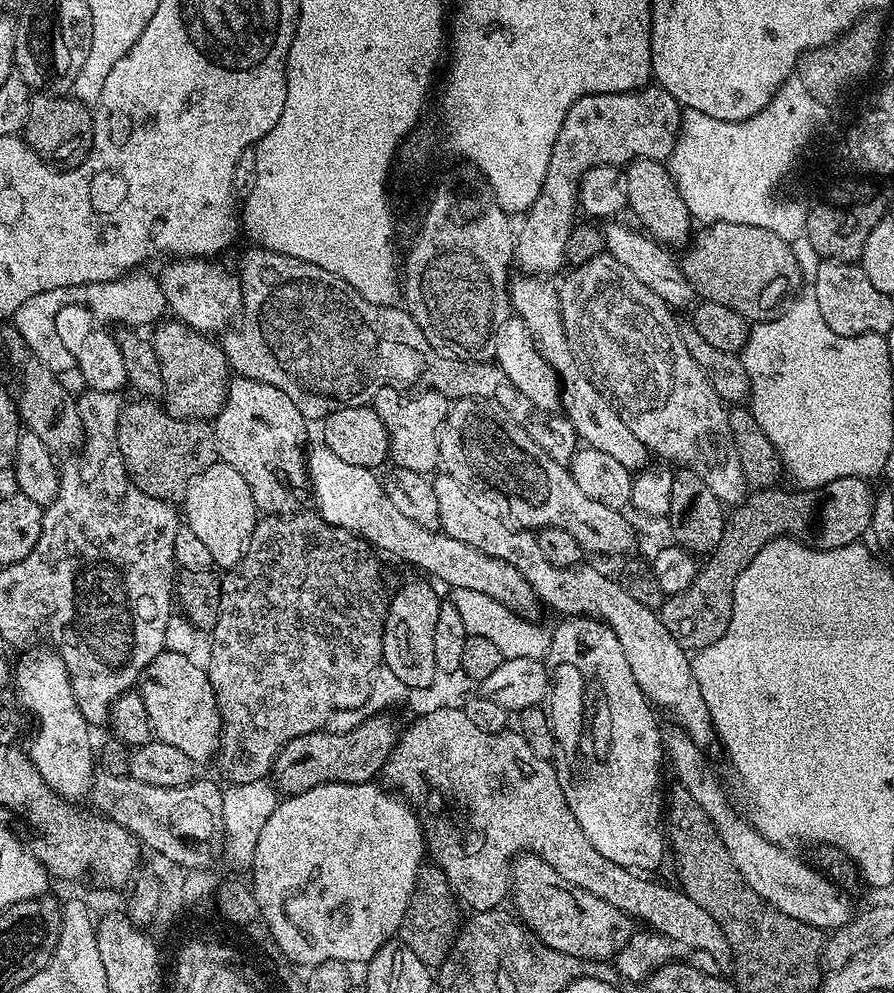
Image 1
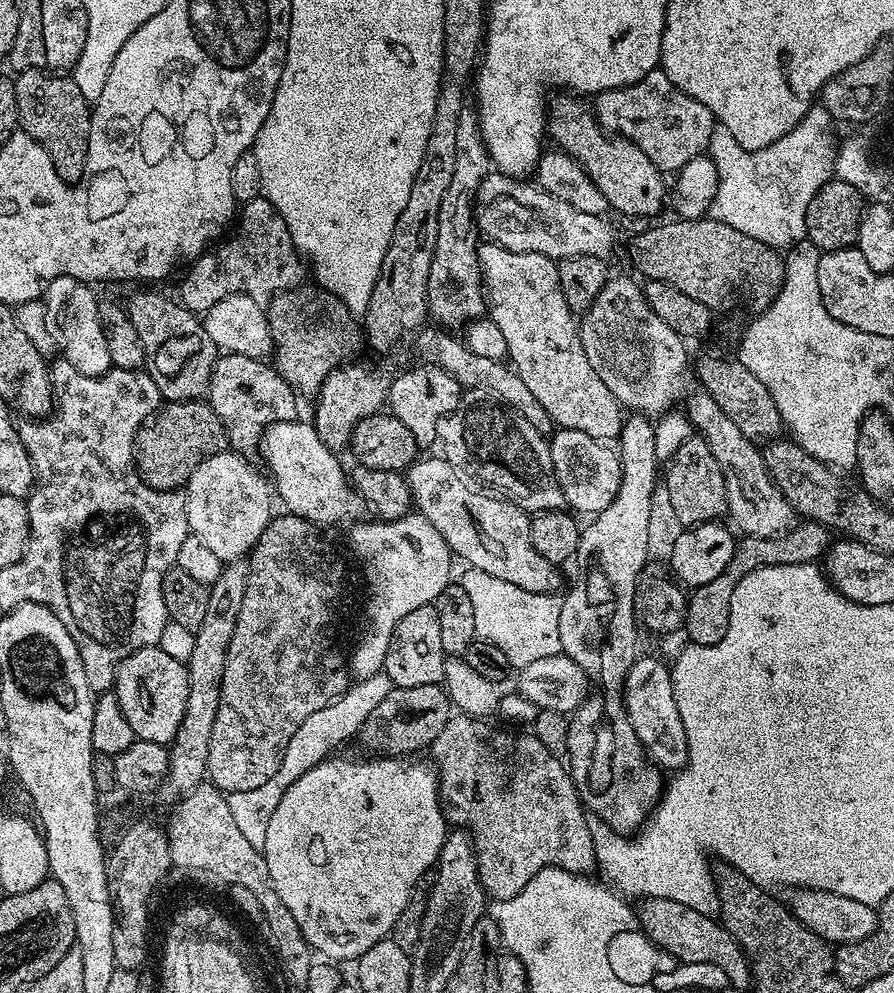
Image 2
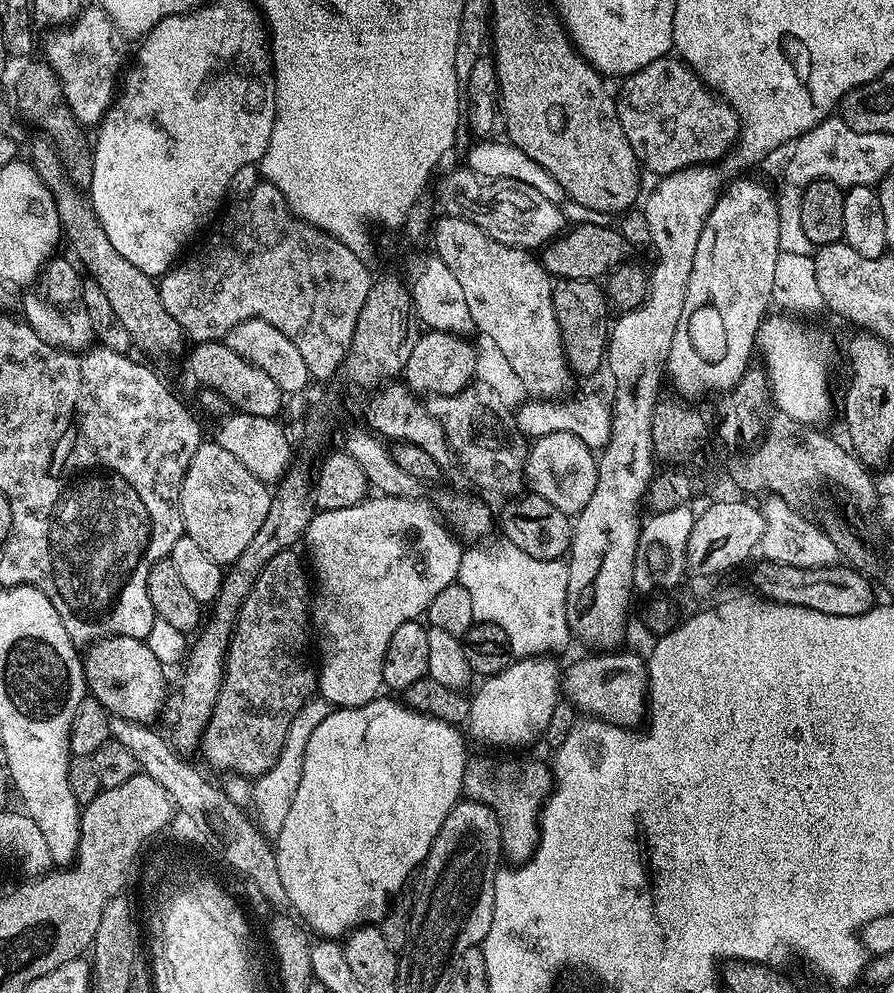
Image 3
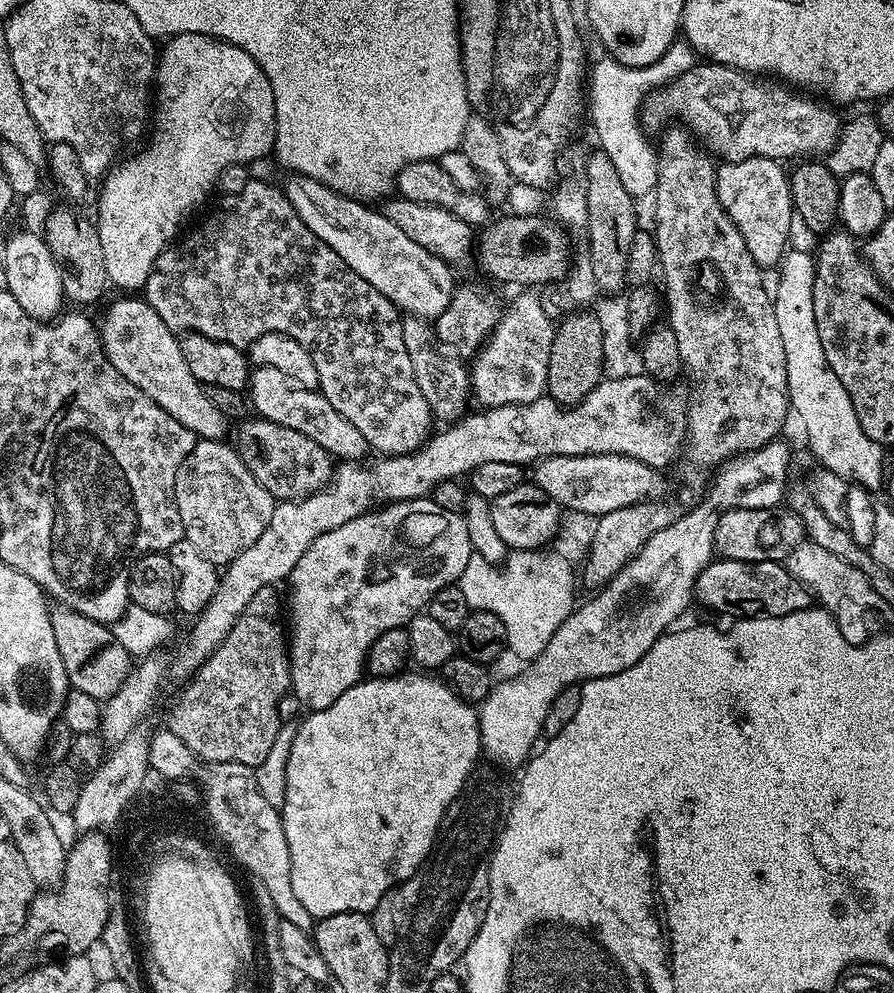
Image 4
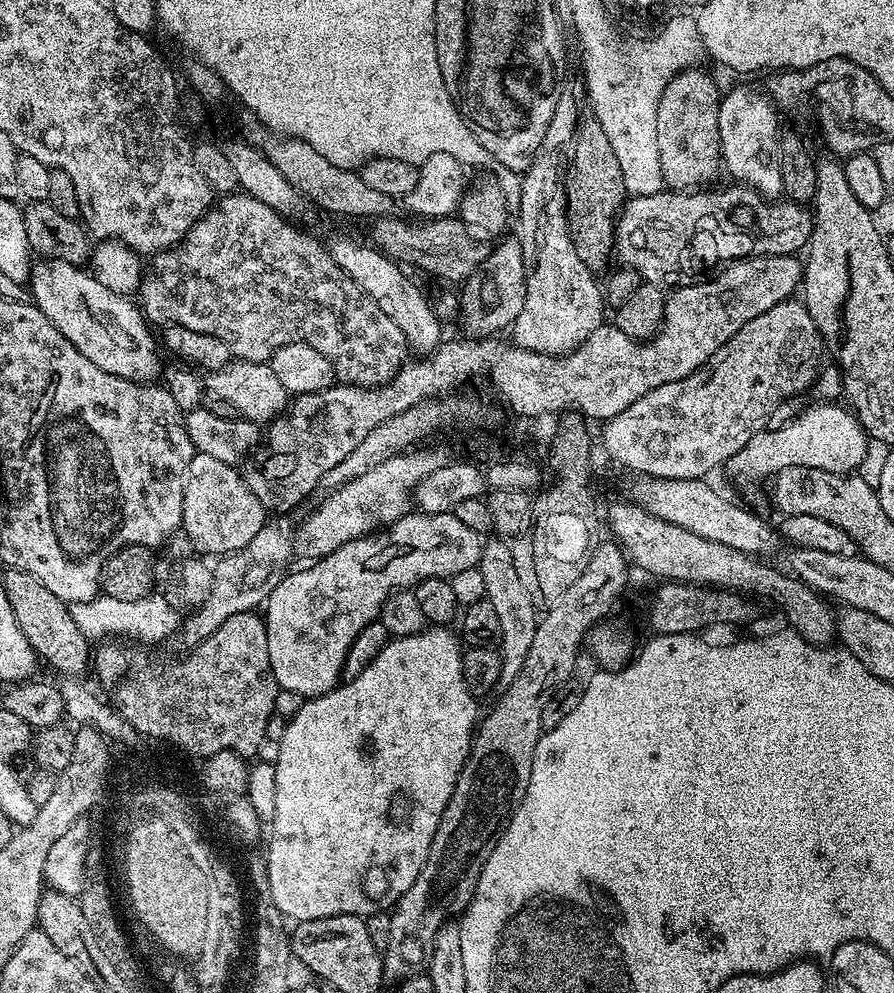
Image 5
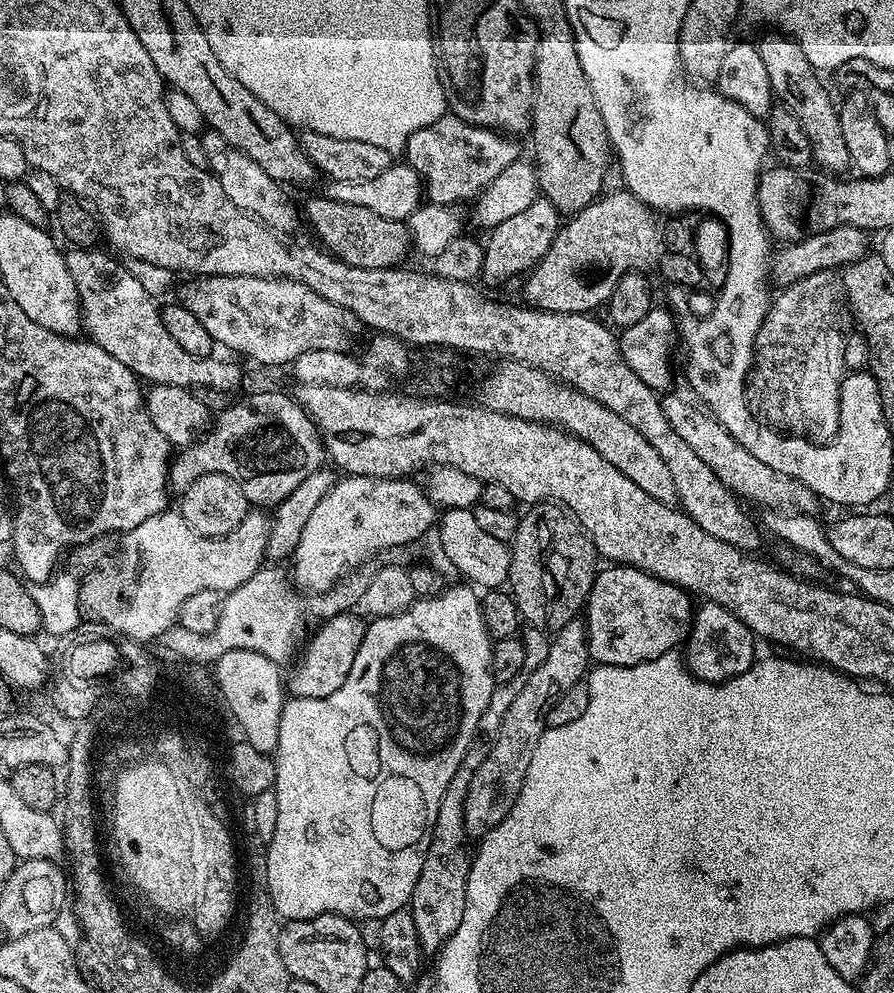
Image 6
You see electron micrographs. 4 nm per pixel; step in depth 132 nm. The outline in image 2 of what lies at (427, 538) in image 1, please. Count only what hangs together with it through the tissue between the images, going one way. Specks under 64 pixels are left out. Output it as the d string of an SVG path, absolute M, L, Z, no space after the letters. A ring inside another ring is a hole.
M283 420L272 424L258 445L259 455L264 455L268 463L267 475L274 485L275 495L285 504L287 511L301 516L317 526L324 524L351 525L359 521L366 512L364 499L355 491L346 475L346 468L340 465L335 451L323 444L311 423L289 422Z

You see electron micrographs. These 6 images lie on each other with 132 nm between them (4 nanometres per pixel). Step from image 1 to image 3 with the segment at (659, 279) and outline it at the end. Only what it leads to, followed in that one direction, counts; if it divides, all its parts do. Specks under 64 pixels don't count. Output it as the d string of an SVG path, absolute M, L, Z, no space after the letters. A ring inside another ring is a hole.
M460 166L441 178L436 188L436 200L443 215L474 222L474 226L478 226L490 238L507 244L509 248L543 249L566 228L561 205L538 194L534 186L526 186L517 180L484 180L467 166Z

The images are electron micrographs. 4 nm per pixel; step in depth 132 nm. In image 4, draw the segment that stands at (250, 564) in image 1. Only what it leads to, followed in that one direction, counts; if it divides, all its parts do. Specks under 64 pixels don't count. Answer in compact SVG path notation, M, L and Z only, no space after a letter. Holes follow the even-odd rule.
M275 587L258 590L246 610L238 614L238 622L226 634L224 641L214 651L209 660L196 669L192 680L184 688L184 693L172 704L168 712L166 728L176 734L201 761L214 763L236 762L255 766L266 758L270 746L282 723L280 717L280 699L289 695L292 679L288 669L288 649L286 647L286 628L279 624L282 596Z

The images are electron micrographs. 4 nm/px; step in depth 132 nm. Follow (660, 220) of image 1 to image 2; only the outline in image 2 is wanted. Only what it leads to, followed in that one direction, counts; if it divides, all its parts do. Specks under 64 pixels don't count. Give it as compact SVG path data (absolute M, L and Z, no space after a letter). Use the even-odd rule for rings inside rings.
M560 94L556 101L551 101L550 115L546 120L546 132L549 137L553 136L557 140L559 151L566 153L567 156L575 158L576 163L590 174L592 182L602 190L602 194L608 199L609 205L613 209L617 208L617 213L626 215L644 215L649 218L656 218L656 215L666 208L666 192L664 196L665 173L656 168L654 162L639 149L634 142L625 140L620 135L609 135L601 127L596 116L583 104L583 99L577 98L572 94Z

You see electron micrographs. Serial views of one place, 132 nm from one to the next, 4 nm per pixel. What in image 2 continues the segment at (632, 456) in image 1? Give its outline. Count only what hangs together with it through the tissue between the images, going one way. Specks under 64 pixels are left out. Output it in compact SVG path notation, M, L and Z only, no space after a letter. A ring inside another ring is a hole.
M495 242L481 243L479 249L480 271L484 274L486 289L487 315L497 324L499 330L502 330L508 347L507 359L522 378L522 382L526 382L530 394L538 398L542 410L546 410L553 425L582 430L582 434L590 434L590 438L595 440L615 441L626 416L614 394L606 390L606 382L602 382L602 378L594 374L594 366L590 366L586 350L582 350L577 317L566 302L562 286L558 282L557 261L537 252L512 252Z

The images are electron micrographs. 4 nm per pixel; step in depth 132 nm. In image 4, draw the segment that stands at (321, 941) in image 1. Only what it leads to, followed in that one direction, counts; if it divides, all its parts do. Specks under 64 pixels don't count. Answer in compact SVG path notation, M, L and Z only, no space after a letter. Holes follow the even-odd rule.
M405 670L397 672L395 676L361 679L360 683L350 686L350 690L346 690L346 694L342 694L342 698L334 702L334 706L326 706L326 710L317 712L309 711L308 717L302 722L299 721L296 737L290 746L290 758L286 762L286 798L282 815L286 843L290 850L291 885L294 886L295 897L315 918L343 912L371 914L374 906L378 906L378 902L389 895L387 892L391 890L395 880L404 882L411 878L432 849L444 811L463 792L464 785L473 775L472 767L475 766L476 759L481 759L480 717L477 709L435 675L425 674L420 670L412 671L416 672Z

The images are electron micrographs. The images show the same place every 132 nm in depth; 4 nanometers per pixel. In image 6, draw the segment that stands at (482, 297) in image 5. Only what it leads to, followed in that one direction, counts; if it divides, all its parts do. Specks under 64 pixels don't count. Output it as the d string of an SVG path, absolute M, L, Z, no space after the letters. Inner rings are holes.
M537 198L530 206L526 206L526 210L506 218L487 233L488 242L483 245L483 279L488 279L492 284L500 284L511 276L520 278L531 272L546 254L546 250L550 250L561 227L562 213L543 198Z

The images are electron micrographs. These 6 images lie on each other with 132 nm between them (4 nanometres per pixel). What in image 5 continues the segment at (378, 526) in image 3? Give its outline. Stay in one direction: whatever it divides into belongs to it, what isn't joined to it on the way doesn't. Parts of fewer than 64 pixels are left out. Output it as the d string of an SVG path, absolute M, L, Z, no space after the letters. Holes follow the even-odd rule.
M439 512L433 516L409 514L401 520L395 520L379 534L346 542L321 560L300 566L304 568L297 572L289 571L282 582L274 586L268 603L262 608L266 640L269 642L270 670L278 688L285 693L293 692L299 698L324 696L331 692L341 683L344 659L354 638L358 638L360 631L368 624L377 623L388 597L399 589L415 589L429 576L456 578L459 572L468 572L471 568L473 571L479 565L481 547L481 533L462 522L459 515L452 512Z

